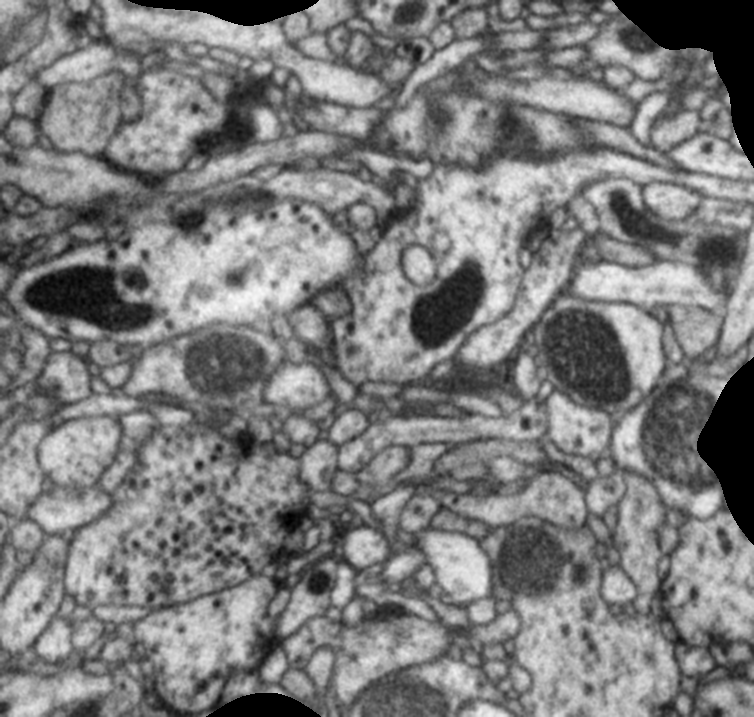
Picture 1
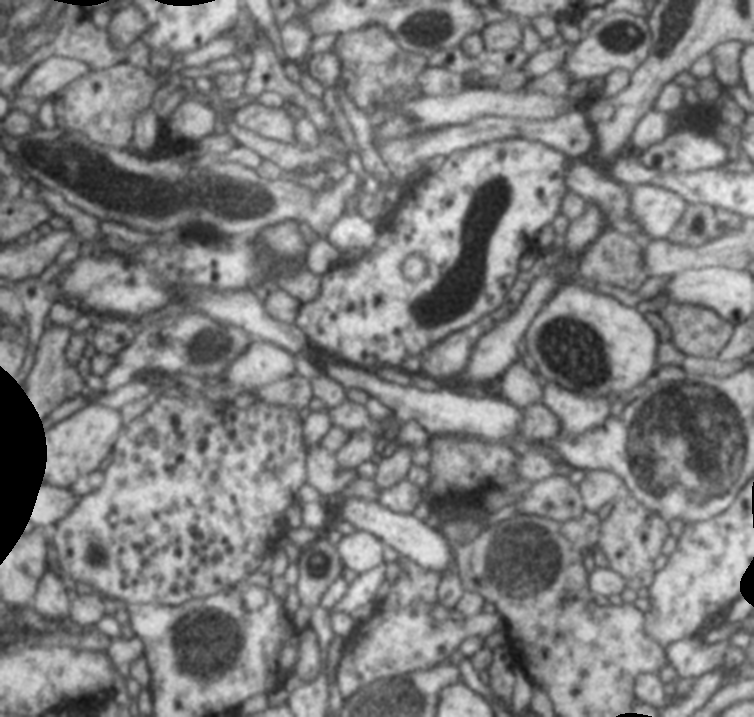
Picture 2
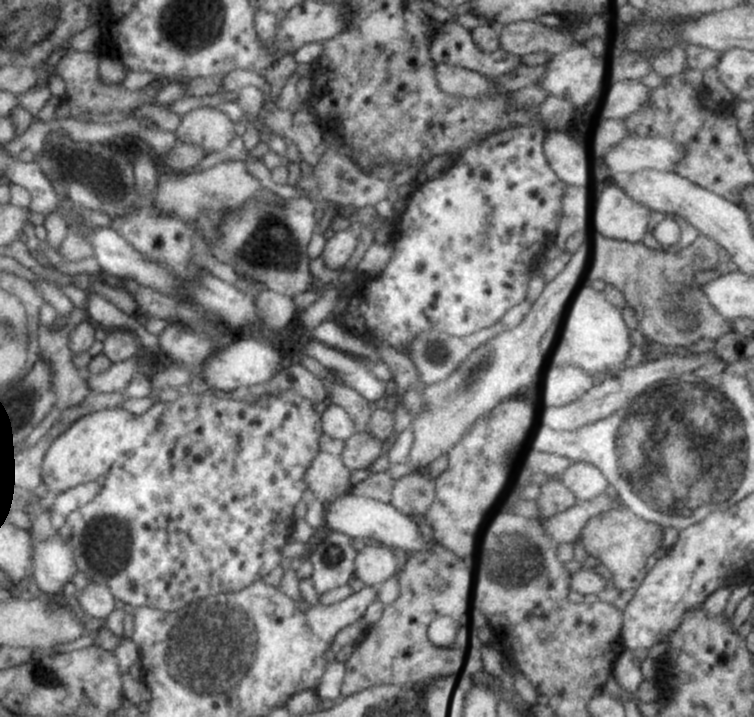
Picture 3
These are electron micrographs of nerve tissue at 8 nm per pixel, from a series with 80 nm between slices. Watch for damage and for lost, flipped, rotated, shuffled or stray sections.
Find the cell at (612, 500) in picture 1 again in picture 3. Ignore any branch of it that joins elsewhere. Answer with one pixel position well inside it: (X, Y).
(586, 481)

